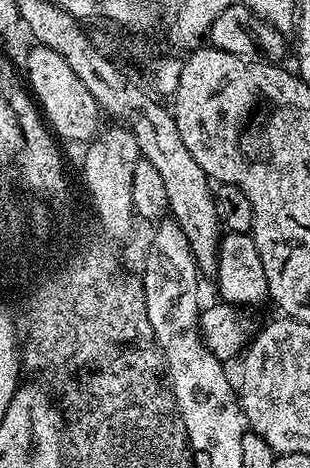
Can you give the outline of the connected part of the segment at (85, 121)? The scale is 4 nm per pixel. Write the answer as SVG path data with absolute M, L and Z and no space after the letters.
M35 44L27 51L25 65L27 65L26 85L50 129L60 139L75 140L80 144L92 141L101 129L99 123L101 111L97 100L93 100L92 94L86 90L85 84L77 80L73 68L65 64L65 56L53 52L53 48Z

